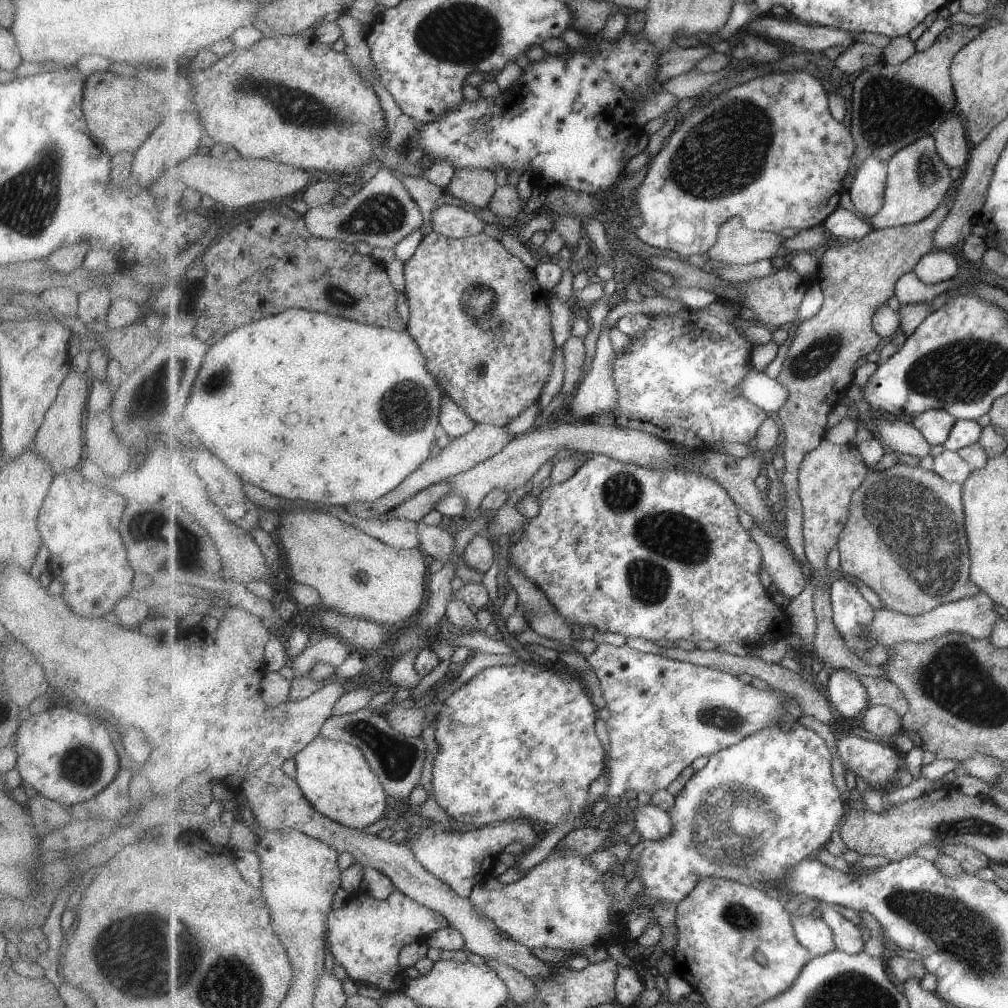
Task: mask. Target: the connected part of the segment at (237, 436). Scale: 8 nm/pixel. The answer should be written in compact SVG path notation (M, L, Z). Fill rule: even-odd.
M297 307L288 308L285 312L262 318L243 325L216 345L210 347L202 362L198 380L195 382L191 398L183 408L184 426L197 436L207 449L229 464L242 478L243 482L255 484L263 490L291 500L303 500L317 506L341 505L346 507L355 501L376 501L413 474L431 456L431 447L438 437L442 396L445 392L438 380L428 368L426 356L423 356L416 338L408 331L394 331L383 327L366 325ZM295 414L297 422L289 424L289 416Z

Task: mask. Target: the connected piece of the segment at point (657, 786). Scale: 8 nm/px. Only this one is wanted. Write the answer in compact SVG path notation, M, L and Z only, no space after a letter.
M600 641L599 648L591 655L583 655L588 660L597 676L600 678L605 700L607 700L607 708L610 711L610 716L606 721L608 735L610 738L610 763L608 764L607 775L610 778L606 798L609 801L616 801L621 803L628 795L636 794L638 792L645 792L649 796L653 796L658 790L669 788L670 784L682 774L682 770L691 766L699 756L714 755L721 749L729 748L741 742L746 736L755 734L763 729L777 725L779 718L783 716L785 711L785 704L783 704L783 696L779 694L779 690L775 690L769 686L765 690L758 690L750 683L745 684L738 677L732 674L712 669L709 667L702 667L691 663L679 662L678 660L670 659L659 654L643 653L627 645L620 647L613 646L608 643Z

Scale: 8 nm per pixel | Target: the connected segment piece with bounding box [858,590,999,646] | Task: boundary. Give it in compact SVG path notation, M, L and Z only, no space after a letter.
M980 590L977 595L942 604L922 615L906 615L898 610L891 611L889 608L880 608L876 609L874 622L867 629L866 636L862 637L862 633L858 633L858 638L860 644L864 643L864 639L867 641L871 639L884 646L891 646L905 641L922 643L947 633L965 633L976 639L987 639L999 616L993 609L993 605L994 602Z

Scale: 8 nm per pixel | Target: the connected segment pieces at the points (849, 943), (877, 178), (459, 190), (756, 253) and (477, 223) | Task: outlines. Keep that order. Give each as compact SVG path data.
M819 902L816 904L822 911L821 918L833 929L836 948L854 955L865 946L862 926L855 926L839 912L835 905Z
M875 157L866 159L847 190L855 208L862 212L865 218L871 220L882 210L887 183L888 163Z
M456 169L455 176L447 189L462 201L478 208L485 208L498 188L497 176L493 171Z
M741 217L730 218L718 234L718 243L709 252L708 258L719 260L726 265L748 265L765 259L773 259L782 250L785 239L771 231L754 231L744 225Z
M441 205L434 210L432 223L440 235L460 239L484 232L486 222L477 213L455 205Z

